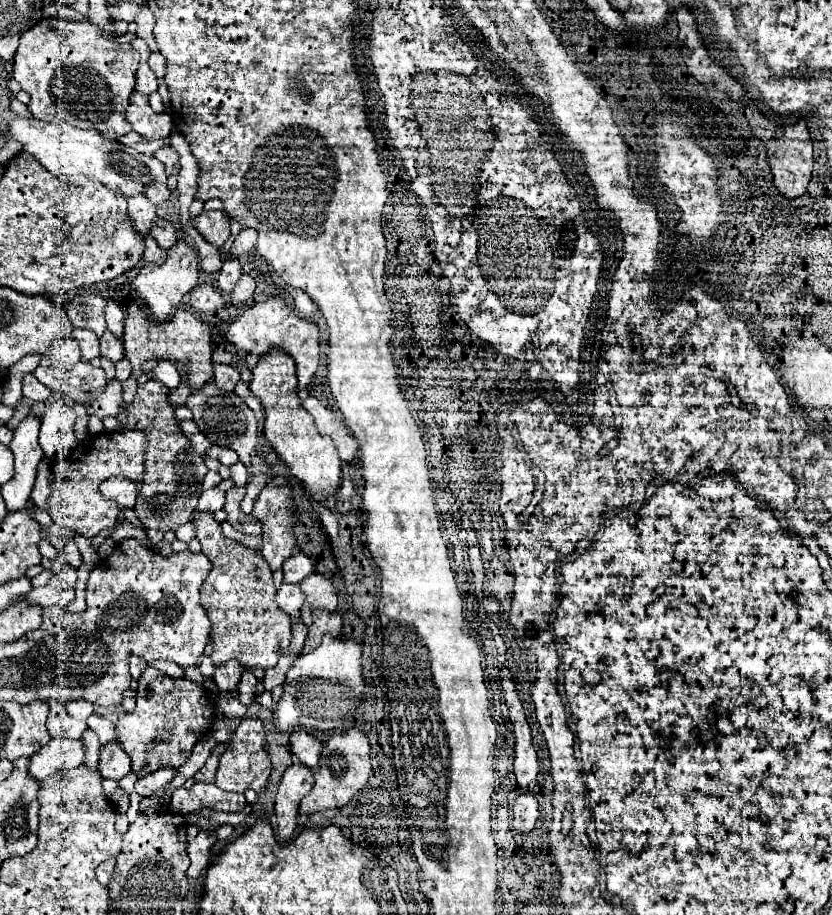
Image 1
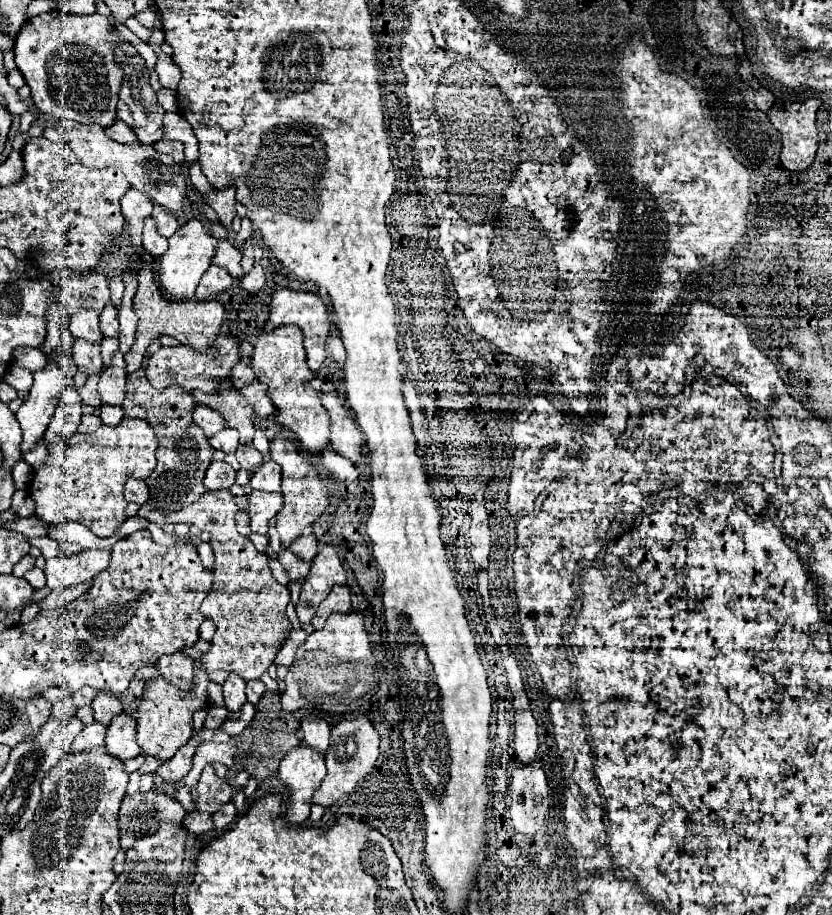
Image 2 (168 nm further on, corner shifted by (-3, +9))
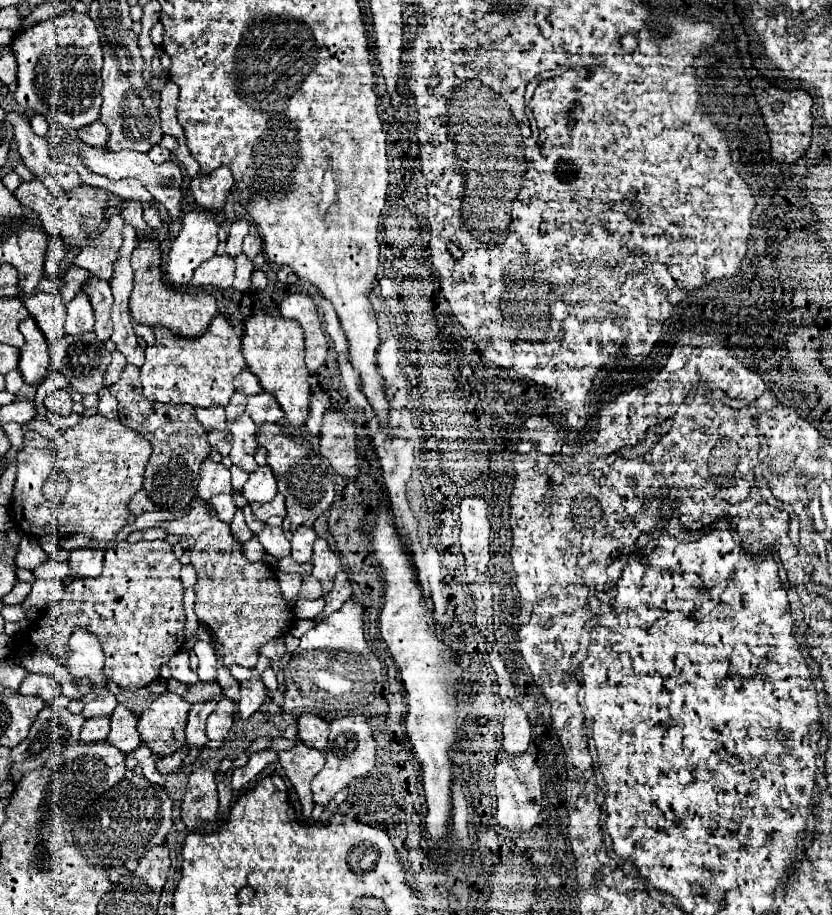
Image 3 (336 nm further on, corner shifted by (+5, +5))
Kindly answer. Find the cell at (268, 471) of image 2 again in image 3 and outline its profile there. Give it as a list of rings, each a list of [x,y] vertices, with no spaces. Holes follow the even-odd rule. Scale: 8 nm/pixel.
[[[261,466],[257,472],[249,476],[243,486],[243,496],[249,502],[269,502],[277,494],[277,482],[269,466]]]

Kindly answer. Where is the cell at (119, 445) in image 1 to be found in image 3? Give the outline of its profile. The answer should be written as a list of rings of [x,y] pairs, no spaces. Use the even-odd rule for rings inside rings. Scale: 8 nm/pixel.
[[[101,414],[91,416],[91,418],[81,418],[81,422],[75,428],[53,428],[47,420],[33,420],[31,424],[25,424],[23,430],[35,428],[43,438],[55,442],[57,452],[51,452],[47,448],[23,448],[17,454],[17,480],[13,488],[13,502],[11,502],[11,512],[15,522],[21,526],[25,534],[31,536],[53,535],[56,539],[72,534],[83,534],[87,538],[95,540],[111,540],[115,534],[127,524],[127,500],[141,490],[143,482],[143,470],[149,462],[151,456],[151,444],[139,432],[123,426],[119,420],[109,420],[103,418]],[[53,468],[59,468],[65,472],[65,478],[69,482],[69,490],[61,502],[51,502],[43,494],[43,484],[47,482],[49,474]]]

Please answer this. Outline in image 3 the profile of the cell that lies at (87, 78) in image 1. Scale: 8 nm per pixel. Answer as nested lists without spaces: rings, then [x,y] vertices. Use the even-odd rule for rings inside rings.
[[[71,12],[19,30],[11,42],[11,50],[17,58],[15,100],[21,110],[43,114],[59,128],[69,130],[79,130],[99,120],[103,52],[89,14]]]

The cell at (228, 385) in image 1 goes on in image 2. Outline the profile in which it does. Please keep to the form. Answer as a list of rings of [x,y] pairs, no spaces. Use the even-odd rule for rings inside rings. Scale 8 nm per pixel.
[[[245,362],[235,364],[235,368],[233,368],[233,372],[231,372],[231,384],[233,384],[237,390],[241,390],[243,386],[247,386],[247,384],[251,384],[251,382],[255,382],[255,374],[253,374],[251,366],[245,364]]]

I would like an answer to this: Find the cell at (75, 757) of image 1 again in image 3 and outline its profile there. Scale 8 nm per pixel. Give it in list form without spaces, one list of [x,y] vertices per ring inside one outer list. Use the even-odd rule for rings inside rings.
[[[109,718],[85,720],[79,742],[101,742],[107,738],[107,732],[109,732]]]

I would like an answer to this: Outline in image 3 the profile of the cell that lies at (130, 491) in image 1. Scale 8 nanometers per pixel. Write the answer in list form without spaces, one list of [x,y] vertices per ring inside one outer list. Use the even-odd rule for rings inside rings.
[[[139,490],[139,492],[129,500],[127,508],[129,508],[129,512],[131,512],[133,516],[141,516],[141,514],[145,514],[145,512],[153,512],[153,510],[157,510],[157,506],[145,496],[143,490]]]

